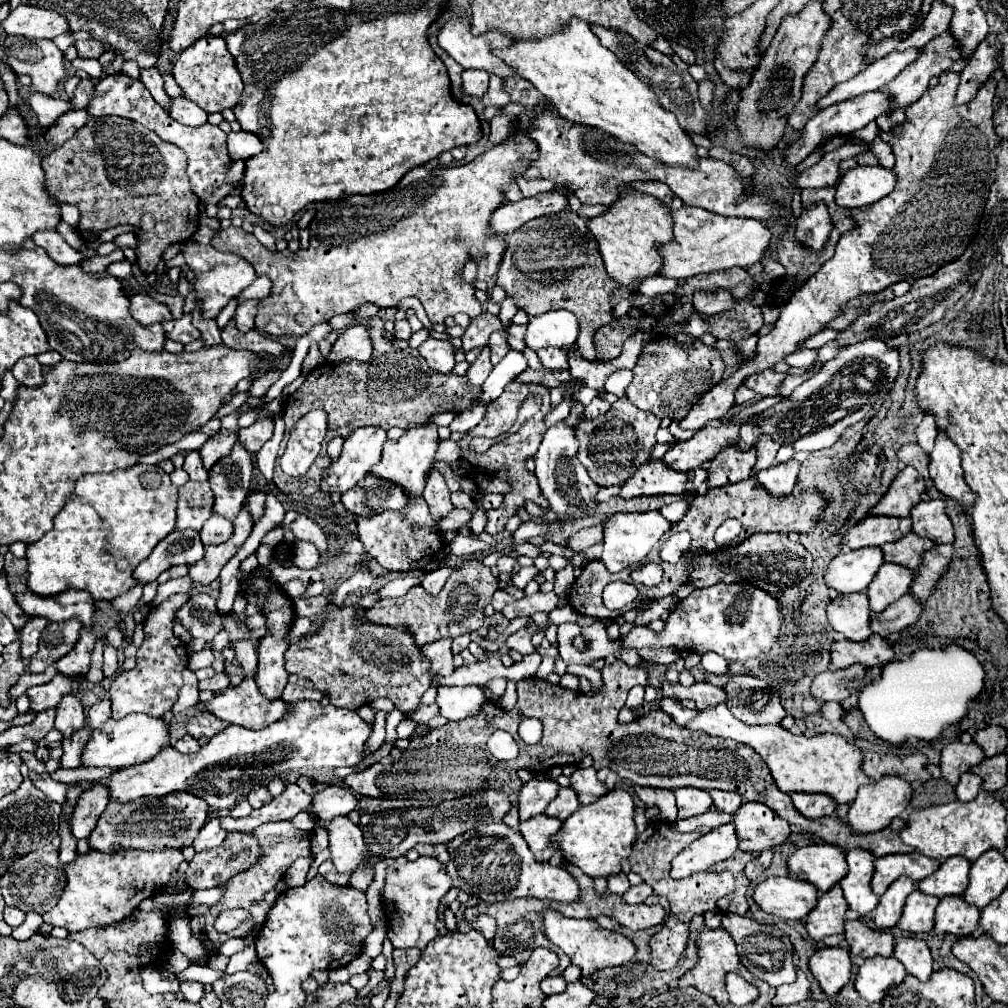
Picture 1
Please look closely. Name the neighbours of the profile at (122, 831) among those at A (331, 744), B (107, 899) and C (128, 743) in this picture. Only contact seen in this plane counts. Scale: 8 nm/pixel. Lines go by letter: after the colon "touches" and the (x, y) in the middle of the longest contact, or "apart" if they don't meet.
A: touches (164, 795)
B: touches (133, 850)
C: apart

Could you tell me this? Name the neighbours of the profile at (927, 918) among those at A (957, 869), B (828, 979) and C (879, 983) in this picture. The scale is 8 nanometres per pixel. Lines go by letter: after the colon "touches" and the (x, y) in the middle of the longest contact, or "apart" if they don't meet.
A: touches (927, 894)
B: apart
C: apart

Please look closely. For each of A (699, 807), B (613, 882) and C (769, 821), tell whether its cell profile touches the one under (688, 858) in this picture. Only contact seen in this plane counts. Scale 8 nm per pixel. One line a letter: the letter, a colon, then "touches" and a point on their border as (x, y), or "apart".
A: apart
B: apart
C: touches (735, 834)

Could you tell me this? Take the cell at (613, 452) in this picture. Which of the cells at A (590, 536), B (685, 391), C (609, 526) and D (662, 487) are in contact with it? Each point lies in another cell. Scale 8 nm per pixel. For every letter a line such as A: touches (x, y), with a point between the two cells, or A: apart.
A: apart
B: touches (643, 409)
C: apart
D: touches (633, 472)

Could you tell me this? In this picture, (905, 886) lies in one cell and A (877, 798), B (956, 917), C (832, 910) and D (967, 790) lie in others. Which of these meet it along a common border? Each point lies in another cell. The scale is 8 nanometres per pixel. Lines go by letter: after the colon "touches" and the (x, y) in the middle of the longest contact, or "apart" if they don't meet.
A: apart
B: apart
C: apart
D: apart

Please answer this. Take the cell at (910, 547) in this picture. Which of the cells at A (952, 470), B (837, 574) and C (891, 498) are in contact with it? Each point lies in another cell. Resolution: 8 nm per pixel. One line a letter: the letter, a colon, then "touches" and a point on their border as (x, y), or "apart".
A: apart
B: touches (882, 554)
C: apart

